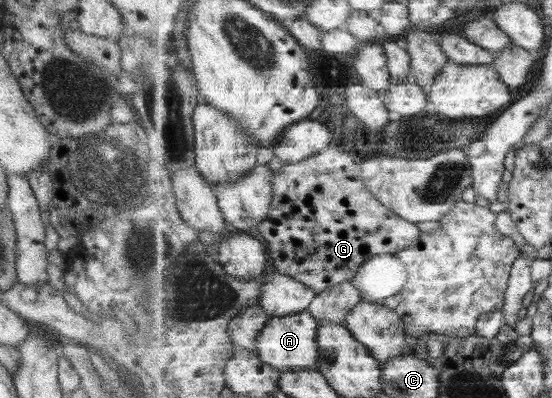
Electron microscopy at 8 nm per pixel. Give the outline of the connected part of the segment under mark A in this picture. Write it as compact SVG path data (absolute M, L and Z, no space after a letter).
M309 310L284 318L272 317L256 343L260 359L276 368L281 374L302 369L318 371L321 356L321 348L318 348L319 328L321 326L317 318L314 318Z

